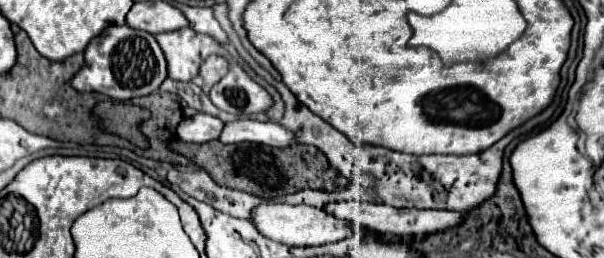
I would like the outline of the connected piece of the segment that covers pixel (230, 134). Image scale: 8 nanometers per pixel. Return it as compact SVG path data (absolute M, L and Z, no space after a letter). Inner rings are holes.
M237 119L225 123L219 141L223 143L259 143L259 145L269 145L269 147L287 147L293 145L291 133L283 129L279 123L261 123L255 119Z

